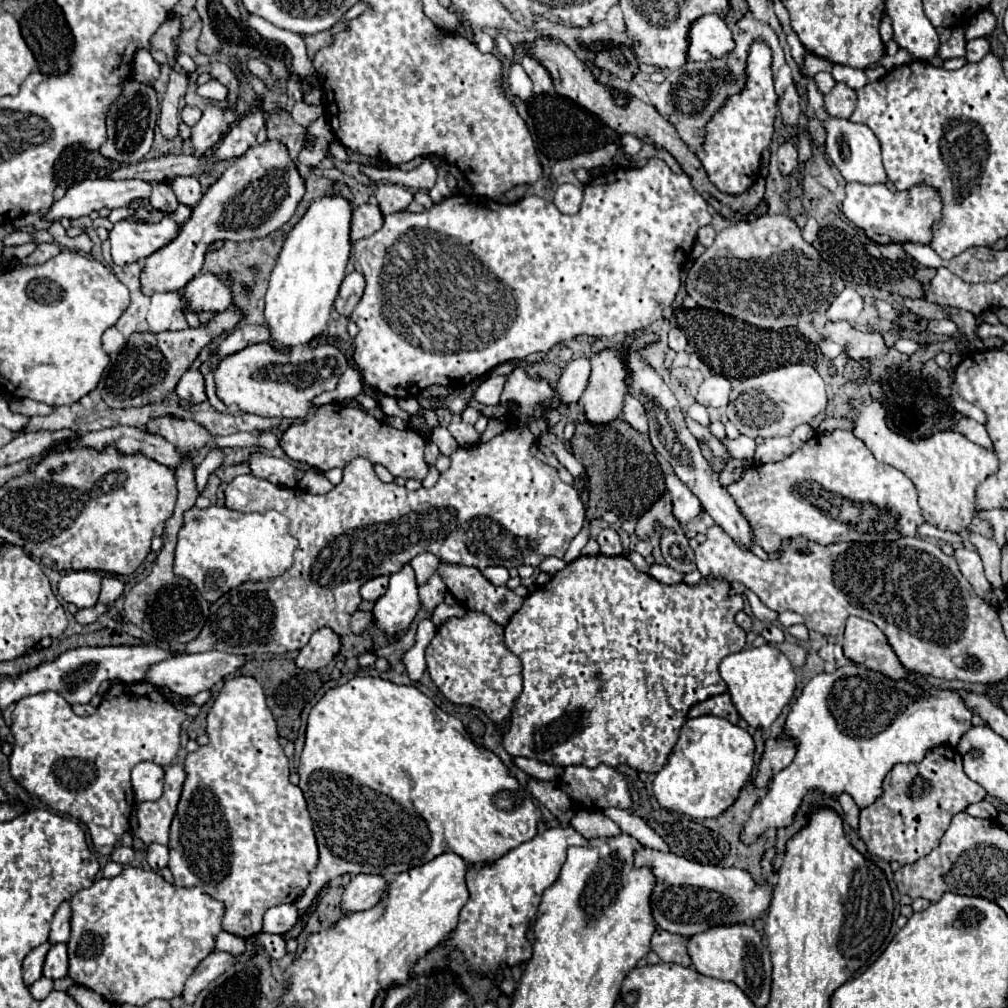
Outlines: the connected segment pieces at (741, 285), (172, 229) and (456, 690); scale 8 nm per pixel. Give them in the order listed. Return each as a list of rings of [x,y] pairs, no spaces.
[[[785,212],[765,214],[759,218],[749,216],[747,220],[731,224],[717,234],[713,246],[709,246],[705,254],[695,260],[687,276],[687,292],[699,306],[721,310],[765,330],[781,330],[803,322],[813,322],[829,310],[833,298],[837,298],[843,288],[845,280],[809,242],[803,240],[799,226]]]
[[[121,220],[109,232],[111,240],[111,256],[117,266],[125,266],[137,262],[153,250],[159,250],[177,234],[177,224],[169,220],[161,220],[157,224],[137,222],[137,220]]]
[[[471,612],[463,618],[447,620],[425,650],[429,674],[443,696],[455,704],[471,704],[481,708],[497,726],[509,716],[509,710],[521,694],[521,662],[503,644],[503,626],[487,614]]]

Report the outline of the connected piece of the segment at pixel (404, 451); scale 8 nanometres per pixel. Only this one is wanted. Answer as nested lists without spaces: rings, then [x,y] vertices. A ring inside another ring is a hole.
[[[325,404],[301,422],[293,422],[281,436],[281,448],[285,454],[301,464],[319,468],[323,472],[331,468],[345,468],[353,458],[365,456],[373,464],[383,464],[395,478],[423,480],[429,464],[423,458],[425,440],[415,430],[397,430],[387,422],[375,420],[361,408]]]

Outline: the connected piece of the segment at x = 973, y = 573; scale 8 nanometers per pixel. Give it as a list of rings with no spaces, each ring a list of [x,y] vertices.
[[[959,546],[959,548],[955,550],[955,560],[957,560],[957,564],[959,564],[961,574],[971,582],[971,586],[975,588],[975,592],[977,592],[979,596],[989,598],[989,602],[993,602],[995,594],[993,594],[993,590],[991,590],[991,584],[989,584],[987,578],[985,578],[983,562],[981,562],[979,554],[977,554],[973,548]]]

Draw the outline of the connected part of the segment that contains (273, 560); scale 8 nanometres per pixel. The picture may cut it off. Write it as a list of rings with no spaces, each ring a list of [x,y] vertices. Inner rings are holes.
[[[209,506],[205,510],[191,508],[185,512],[185,524],[179,530],[175,572],[189,578],[209,602],[243,582],[271,582],[283,576],[293,564],[297,540],[285,526],[285,518],[277,512],[241,514],[221,506]]]

